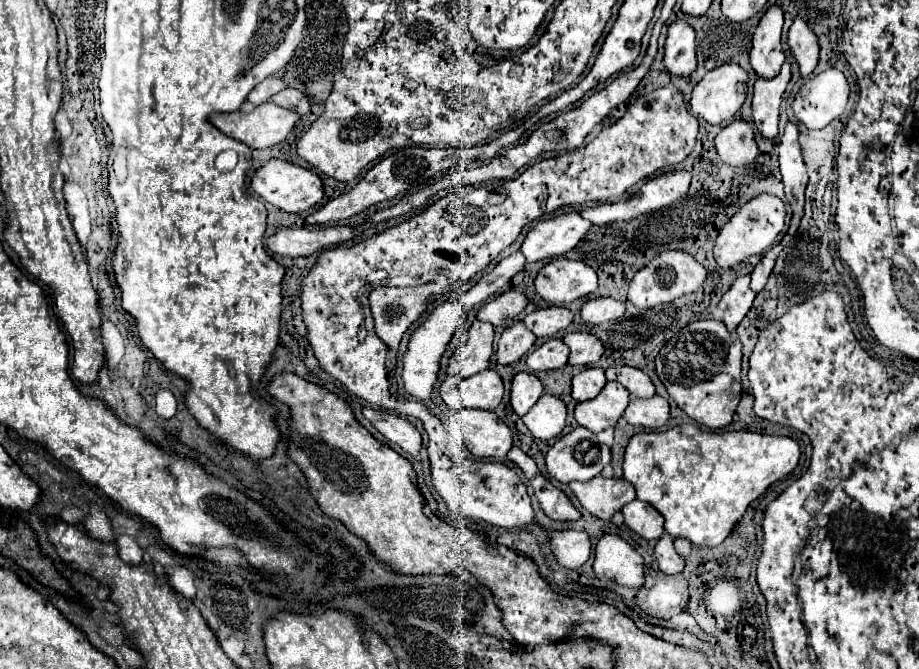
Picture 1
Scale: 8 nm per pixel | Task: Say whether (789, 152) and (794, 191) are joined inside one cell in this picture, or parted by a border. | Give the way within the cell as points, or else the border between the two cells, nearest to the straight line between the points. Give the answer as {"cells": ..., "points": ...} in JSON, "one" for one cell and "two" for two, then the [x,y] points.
{"cells":"one","points":[[796,189]]}

